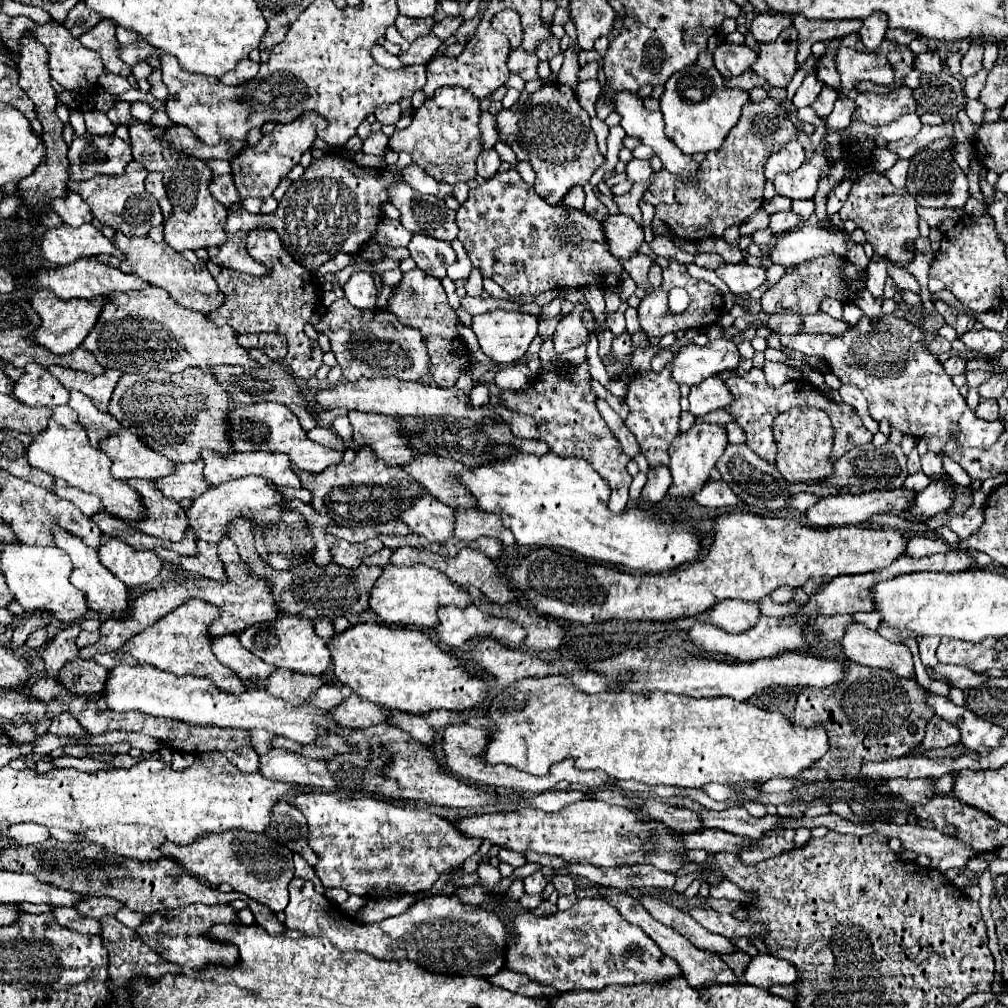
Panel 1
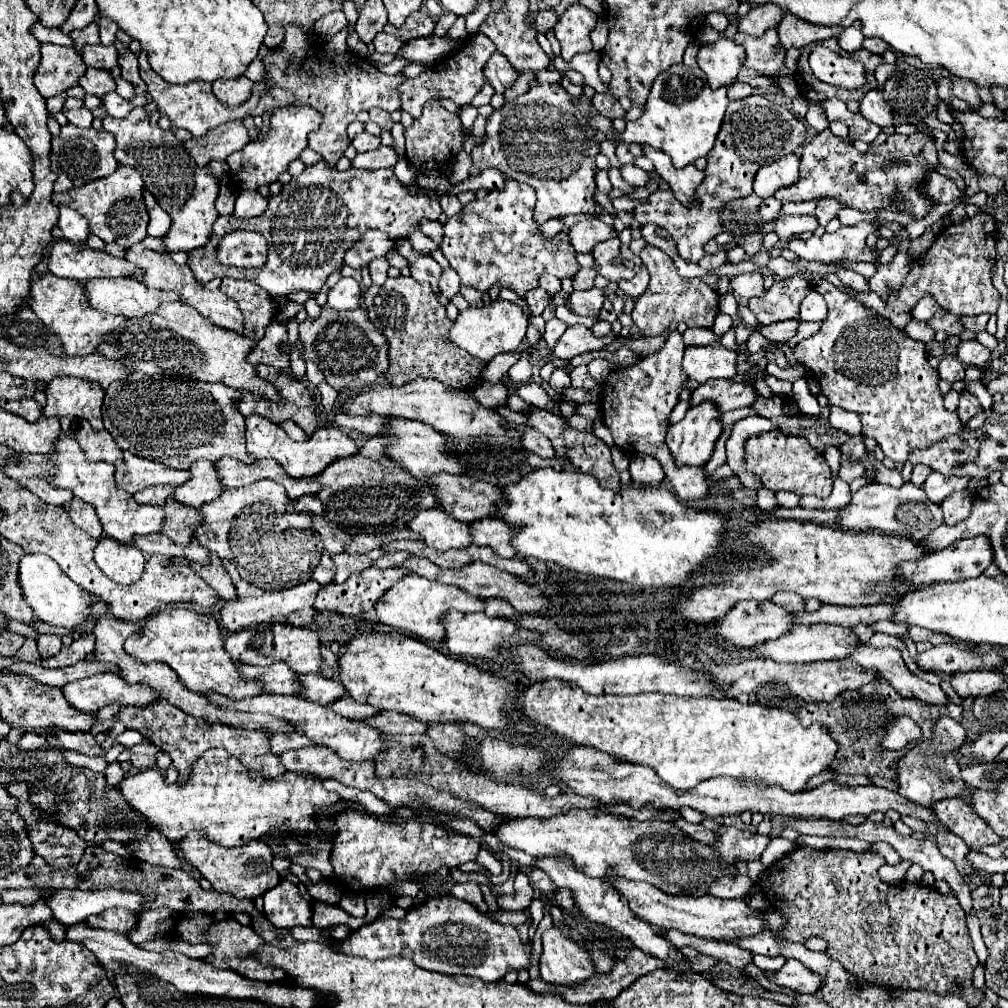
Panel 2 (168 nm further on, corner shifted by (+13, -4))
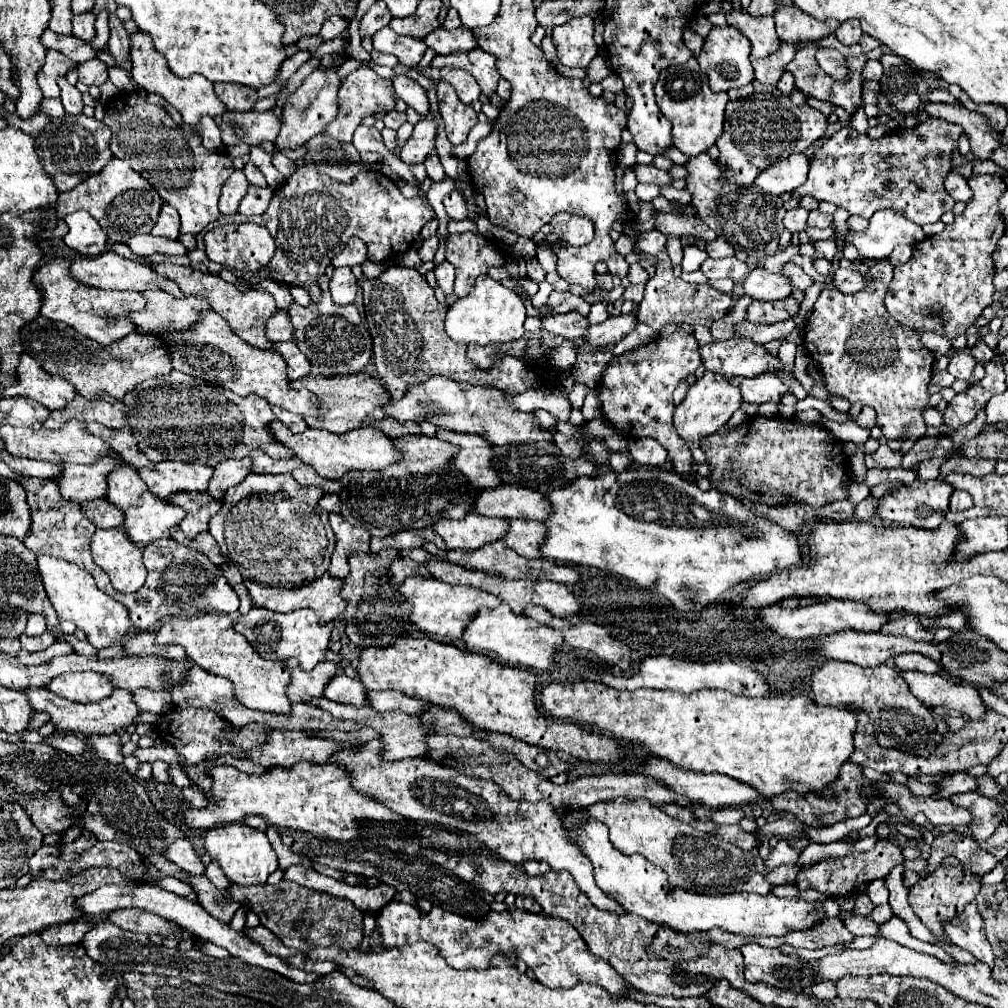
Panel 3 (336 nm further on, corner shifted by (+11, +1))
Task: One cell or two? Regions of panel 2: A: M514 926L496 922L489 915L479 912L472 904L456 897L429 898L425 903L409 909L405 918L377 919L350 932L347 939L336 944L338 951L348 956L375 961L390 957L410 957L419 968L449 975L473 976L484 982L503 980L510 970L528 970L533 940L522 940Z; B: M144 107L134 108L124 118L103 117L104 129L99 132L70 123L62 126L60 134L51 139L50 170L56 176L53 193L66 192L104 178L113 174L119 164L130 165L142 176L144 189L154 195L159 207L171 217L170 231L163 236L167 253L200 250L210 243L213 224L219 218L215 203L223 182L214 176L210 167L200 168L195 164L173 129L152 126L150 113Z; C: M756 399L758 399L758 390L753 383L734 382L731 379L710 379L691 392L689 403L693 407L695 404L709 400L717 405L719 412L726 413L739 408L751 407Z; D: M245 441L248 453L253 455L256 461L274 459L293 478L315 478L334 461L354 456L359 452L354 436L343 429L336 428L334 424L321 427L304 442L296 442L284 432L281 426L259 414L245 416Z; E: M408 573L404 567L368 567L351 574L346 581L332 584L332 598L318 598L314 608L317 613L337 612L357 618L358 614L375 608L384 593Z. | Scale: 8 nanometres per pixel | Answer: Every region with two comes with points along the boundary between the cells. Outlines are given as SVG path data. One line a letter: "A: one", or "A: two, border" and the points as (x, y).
A: one
B: two, border (103, 130), (108, 131), (113, 136), (115, 145), (112, 155), (119, 163)
C: one
D: one
E: one

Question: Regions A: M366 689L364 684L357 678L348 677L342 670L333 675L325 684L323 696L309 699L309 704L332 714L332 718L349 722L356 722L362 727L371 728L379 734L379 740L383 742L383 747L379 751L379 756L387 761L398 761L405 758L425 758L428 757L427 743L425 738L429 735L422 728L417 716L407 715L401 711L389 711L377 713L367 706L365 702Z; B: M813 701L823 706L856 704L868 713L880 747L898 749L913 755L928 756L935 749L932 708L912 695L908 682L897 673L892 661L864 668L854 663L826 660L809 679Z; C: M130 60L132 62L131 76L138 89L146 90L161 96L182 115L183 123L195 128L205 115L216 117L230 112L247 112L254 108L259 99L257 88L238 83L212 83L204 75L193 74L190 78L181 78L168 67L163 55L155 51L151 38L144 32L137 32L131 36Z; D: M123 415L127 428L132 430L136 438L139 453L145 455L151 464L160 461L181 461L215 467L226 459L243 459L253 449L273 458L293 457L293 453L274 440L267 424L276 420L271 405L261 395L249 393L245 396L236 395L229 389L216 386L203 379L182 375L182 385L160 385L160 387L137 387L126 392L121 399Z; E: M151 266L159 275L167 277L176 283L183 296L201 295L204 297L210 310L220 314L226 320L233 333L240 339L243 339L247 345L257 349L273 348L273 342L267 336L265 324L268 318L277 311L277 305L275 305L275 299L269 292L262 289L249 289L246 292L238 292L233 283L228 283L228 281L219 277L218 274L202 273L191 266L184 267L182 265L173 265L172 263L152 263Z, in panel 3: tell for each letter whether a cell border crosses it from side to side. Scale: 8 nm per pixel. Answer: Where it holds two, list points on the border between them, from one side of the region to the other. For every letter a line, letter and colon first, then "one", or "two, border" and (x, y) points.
A: two, border (322, 696), (337, 702), (355, 706), (366, 706)
B: one
C: two, border (213, 83), (212, 87), (215, 95), (227, 110)
D: one
E: one

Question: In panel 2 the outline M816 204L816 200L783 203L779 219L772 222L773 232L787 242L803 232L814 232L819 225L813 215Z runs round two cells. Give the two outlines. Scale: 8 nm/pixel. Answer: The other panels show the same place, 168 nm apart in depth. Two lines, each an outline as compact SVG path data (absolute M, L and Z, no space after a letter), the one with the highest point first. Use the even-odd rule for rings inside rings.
M816 200L807 202L786 202L783 203L780 215L813 215L816 210Z
M780 215L777 221L773 221L776 235L781 240L789 241L798 237L803 232L814 232L819 225L814 215Z

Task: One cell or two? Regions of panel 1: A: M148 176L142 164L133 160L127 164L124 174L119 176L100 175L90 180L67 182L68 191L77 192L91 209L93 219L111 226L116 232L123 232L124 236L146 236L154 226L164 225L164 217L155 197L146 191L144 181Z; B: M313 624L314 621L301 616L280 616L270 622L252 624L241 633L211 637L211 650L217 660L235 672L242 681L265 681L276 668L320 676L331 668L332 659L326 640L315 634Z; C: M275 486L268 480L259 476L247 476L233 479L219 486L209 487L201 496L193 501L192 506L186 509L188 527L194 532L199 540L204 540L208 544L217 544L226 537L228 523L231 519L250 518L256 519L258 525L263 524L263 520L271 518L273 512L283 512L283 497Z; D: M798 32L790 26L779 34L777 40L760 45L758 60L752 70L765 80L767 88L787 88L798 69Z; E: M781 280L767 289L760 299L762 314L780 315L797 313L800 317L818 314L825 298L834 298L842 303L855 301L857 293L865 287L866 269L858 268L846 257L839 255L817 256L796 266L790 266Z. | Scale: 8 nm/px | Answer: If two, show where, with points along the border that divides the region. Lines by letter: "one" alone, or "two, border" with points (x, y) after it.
A: one
B: two, border (238, 633), (238, 640), (248, 651), (276, 667)
C: one
D: one
E: one

